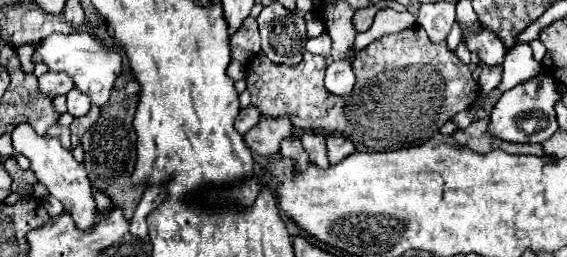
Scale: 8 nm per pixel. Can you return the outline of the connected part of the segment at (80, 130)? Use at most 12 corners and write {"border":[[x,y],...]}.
{"border":[[96,105],[78,119],[72,121],[72,147],[76,147],[82,135],[100,117]]}

